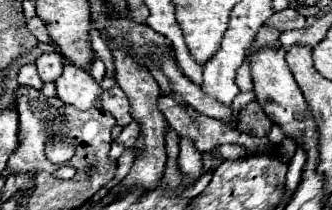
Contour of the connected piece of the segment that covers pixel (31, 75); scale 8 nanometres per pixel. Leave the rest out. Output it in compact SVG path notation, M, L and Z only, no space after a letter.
M24 65L18 73L18 85L26 85L26 87L34 87L34 89L42 89L42 81L38 77L36 65Z

